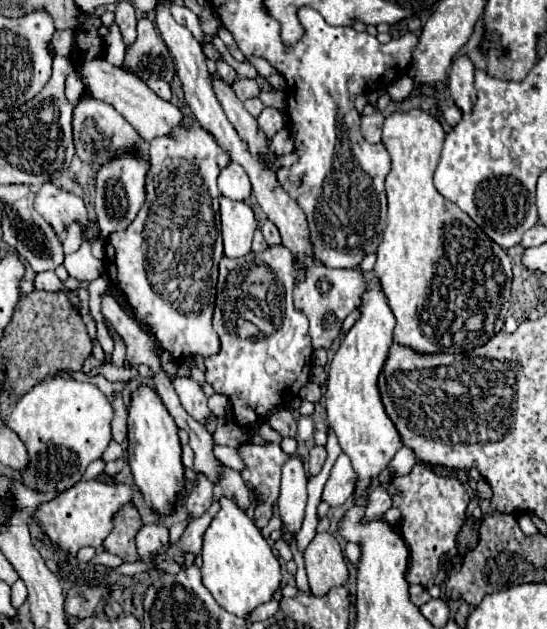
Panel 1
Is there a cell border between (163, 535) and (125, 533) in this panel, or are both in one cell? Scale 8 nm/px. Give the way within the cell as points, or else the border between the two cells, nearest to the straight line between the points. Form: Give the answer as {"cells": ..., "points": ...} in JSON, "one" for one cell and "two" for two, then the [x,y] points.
{"cells":"two","points":[[140,559],[139,553],[136,549],[135,538],[137,532],[139,531],[139,528],[141,528],[143,524]]}

